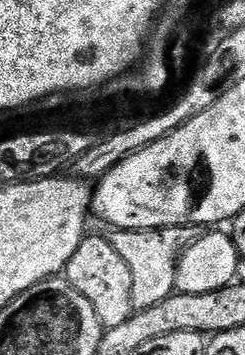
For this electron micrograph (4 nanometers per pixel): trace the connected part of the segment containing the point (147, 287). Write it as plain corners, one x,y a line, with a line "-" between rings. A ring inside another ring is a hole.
172,226
162,230
115,230
110,229
107,237
111,248
127,260
131,268
131,284
133,285
134,311
146,310
159,300
167,300
177,290
177,262
181,251
187,249
201,239
203,233
200,226

